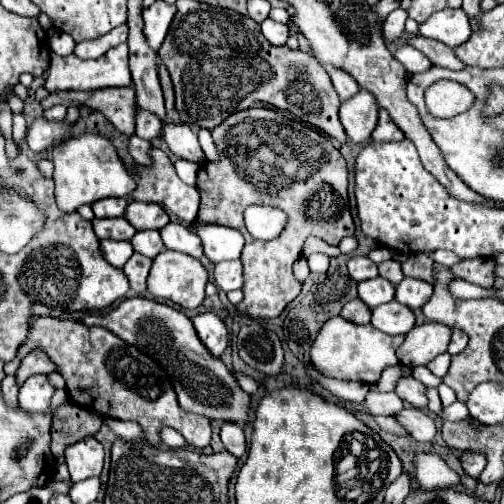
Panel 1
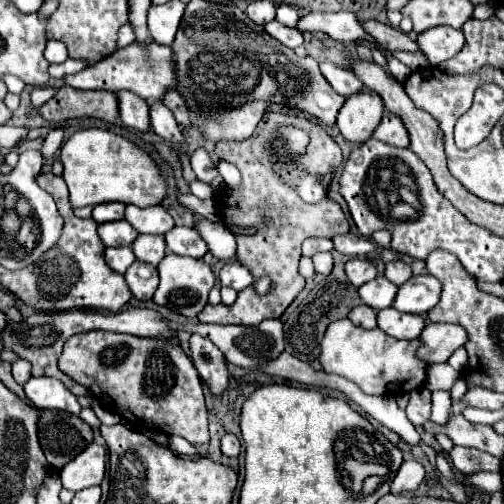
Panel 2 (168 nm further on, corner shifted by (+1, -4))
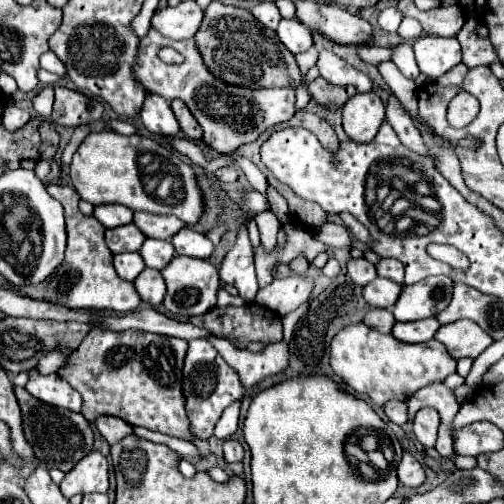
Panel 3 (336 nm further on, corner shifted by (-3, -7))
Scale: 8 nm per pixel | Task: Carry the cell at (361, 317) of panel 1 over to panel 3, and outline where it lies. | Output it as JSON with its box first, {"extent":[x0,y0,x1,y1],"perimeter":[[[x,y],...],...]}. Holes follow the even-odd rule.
{"extent":[363,309,395,333],"perimeter":[[[369,309],[365,313],[365,319],[363,323],[379,333],[391,333],[391,327],[395,323],[395,317],[389,309]]]}

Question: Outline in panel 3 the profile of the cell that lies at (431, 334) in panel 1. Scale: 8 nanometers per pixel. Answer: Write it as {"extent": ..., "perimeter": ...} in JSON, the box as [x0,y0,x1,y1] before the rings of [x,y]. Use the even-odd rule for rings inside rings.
{"extent":[435,321,493,359],"perimeter":[[[455,321],[443,325],[437,329],[435,339],[449,349],[453,359],[475,359],[493,343],[493,339],[475,321]]]}

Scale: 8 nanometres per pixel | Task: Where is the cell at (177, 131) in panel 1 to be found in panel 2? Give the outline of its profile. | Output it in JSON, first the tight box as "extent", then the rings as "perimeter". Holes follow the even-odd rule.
{"extent":[149,102,185,144],"perimeter":[[[155,102],[149,108],[149,122],[151,122],[151,130],[163,140],[169,140],[173,144],[181,144],[185,140],[181,128],[173,118],[173,112],[167,106],[163,106],[163,102]]]}

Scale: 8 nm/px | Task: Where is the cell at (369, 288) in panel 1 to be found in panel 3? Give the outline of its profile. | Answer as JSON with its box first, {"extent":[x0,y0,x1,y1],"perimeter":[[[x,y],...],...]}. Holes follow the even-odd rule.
{"extent":[363,277,401,309],"perimeter":[[[377,277],[373,283],[363,287],[365,301],[371,307],[381,307],[381,309],[393,307],[395,301],[399,299],[399,293],[401,293],[401,285],[389,281],[389,279],[383,279],[383,277]]]}

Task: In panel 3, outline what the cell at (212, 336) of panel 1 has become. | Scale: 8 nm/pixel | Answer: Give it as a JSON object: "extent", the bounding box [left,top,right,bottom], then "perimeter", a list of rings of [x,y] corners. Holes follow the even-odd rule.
{"extent":[183,339,245,439],"perimeter":[[[203,339],[189,341],[185,367],[183,367],[183,389],[189,407],[191,431],[197,435],[197,439],[209,439],[213,435],[215,423],[219,421],[223,409],[231,405],[235,399],[241,399],[245,393],[237,373],[223,361],[223,357],[215,351],[215,347]]]}

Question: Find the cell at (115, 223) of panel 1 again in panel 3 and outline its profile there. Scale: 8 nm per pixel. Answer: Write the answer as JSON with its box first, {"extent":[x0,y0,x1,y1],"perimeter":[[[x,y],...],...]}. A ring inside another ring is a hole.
{"extent":[105,223,145,253],"perimeter":[[[133,223],[105,231],[105,243],[111,249],[111,253],[139,251],[143,241],[145,241],[145,235],[141,235],[141,231]]]}

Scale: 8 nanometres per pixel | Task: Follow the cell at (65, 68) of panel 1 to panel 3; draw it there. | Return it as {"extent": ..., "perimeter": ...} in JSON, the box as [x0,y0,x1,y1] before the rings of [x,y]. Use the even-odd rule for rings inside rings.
{"extent":[133,29,295,153],"perimeter":[[[155,29],[149,31],[145,39],[141,39],[137,59],[133,63],[133,77],[145,87],[147,93],[155,93],[165,97],[167,101],[181,99],[203,127],[203,141],[215,149],[217,153],[229,153],[245,143],[253,143],[257,135],[261,135],[267,127],[289,121],[295,113],[295,91],[293,89],[245,89],[221,83],[215,79],[195,47],[195,41],[171,41],[159,35]],[[161,47],[173,47],[179,51],[185,61],[181,65],[167,65],[159,59]],[[203,99],[203,107],[201,107]]]}

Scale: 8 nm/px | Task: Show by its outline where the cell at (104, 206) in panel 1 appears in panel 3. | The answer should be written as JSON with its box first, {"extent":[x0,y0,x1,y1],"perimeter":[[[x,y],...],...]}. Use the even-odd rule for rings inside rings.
{"extent":[93,205,133,227],"perimeter":[[[99,205],[95,207],[93,213],[103,227],[119,227],[119,225],[127,225],[133,221],[133,211],[129,207],[121,207],[121,205]]]}

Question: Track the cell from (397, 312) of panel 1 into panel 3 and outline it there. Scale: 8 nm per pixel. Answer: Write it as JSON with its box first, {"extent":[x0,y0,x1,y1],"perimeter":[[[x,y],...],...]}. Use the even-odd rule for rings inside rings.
{"extent":[393,319,439,343],"perimeter":[[[423,319],[423,321],[407,321],[401,323],[397,321],[393,325],[393,337],[403,341],[403,343],[421,343],[421,341],[429,341],[433,339],[435,331],[439,329],[439,321],[437,319]]]}

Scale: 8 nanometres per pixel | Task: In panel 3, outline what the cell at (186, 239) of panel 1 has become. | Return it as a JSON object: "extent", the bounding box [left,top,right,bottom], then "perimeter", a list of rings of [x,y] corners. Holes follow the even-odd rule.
{"extent":[173,227,213,259],"perimeter":[[[187,227],[173,237],[173,247],[177,255],[187,255],[197,259],[209,259],[209,255],[213,253],[213,243],[205,235]]]}

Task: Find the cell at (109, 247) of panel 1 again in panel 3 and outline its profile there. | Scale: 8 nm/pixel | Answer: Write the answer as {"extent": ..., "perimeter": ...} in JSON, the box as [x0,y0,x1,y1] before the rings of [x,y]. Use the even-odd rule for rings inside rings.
{"extent":[113,253,145,281],"perimeter":[[[121,253],[121,255],[115,255],[113,261],[119,277],[125,281],[133,281],[145,269],[145,263],[139,253]]]}

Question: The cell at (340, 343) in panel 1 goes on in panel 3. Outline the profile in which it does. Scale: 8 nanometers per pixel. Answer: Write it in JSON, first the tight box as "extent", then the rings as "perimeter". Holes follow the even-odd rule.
{"extent":[331,323,455,405],"perimeter":[[[357,323],[353,327],[343,327],[337,333],[337,339],[331,343],[331,369],[349,385],[357,391],[357,395],[371,399],[377,405],[385,405],[391,399],[407,401],[417,389],[427,387],[431,383],[441,383],[447,375],[455,373],[455,363],[453,357],[447,353],[447,347],[435,339],[427,343],[417,343],[417,345],[405,345],[397,341],[393,335],[383,335],[377,333],[375,329],[367,327],[365,323]]]}

